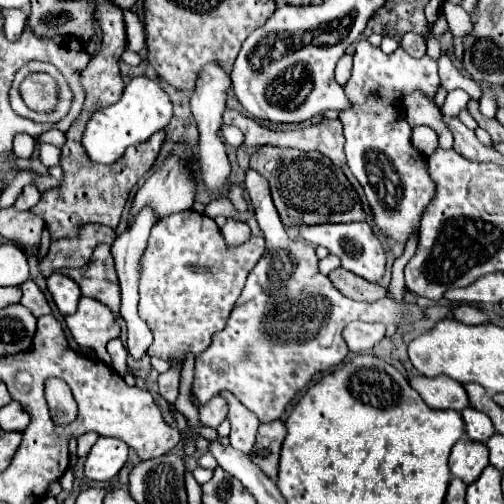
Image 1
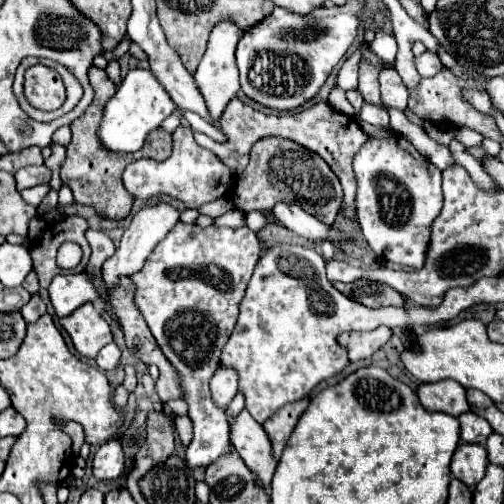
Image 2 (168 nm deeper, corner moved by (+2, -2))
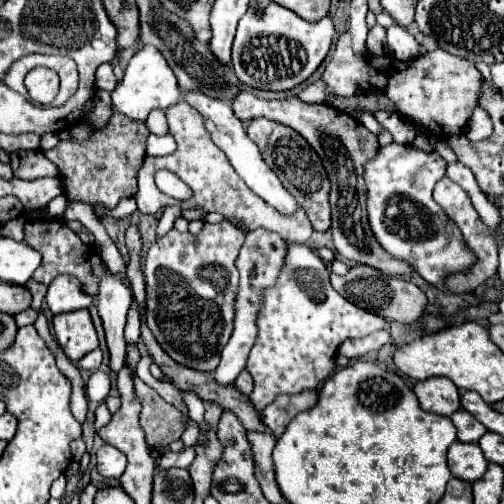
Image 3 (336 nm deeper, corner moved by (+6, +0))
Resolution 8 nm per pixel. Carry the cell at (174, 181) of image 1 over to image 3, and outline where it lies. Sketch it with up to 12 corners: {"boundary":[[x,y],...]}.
{"boundary":[[112,271],[102,277],[98,313],[110,371],[126,359],[124,330],[132,295]]}

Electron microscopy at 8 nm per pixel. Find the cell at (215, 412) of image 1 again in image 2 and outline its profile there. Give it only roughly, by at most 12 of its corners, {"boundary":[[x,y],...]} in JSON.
{"boundary":[[220,367],[210,381],[212,401],[226,409],[238,393],[238,375]]}

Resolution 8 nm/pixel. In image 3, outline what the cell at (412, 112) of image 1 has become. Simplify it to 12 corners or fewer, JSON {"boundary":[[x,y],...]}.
{"boundary":[[474,109],[466,137],[482,141],[492,133],[492,121],[484,109]]}

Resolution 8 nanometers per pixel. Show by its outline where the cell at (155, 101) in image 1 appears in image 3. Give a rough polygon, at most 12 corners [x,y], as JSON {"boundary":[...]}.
{"boundary":[[152,45],[128,63],[112,105],[134,119],[180,99],[174,71]]}

